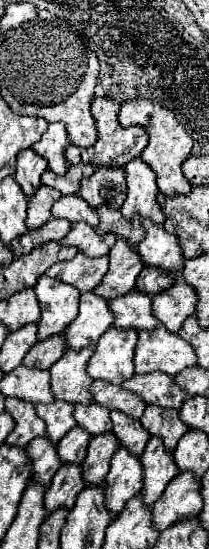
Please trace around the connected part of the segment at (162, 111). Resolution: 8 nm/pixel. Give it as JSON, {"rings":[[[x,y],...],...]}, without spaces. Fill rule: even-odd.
{"rings":[[[137,99],[137,101],[125,101],[121,105],[119,111],[119,123],[123,127],[131,127],[131,125],[141,125],[147,135],[149,135],[149,143],[141,153],[141,159],[157,173],[157,185],[159,191],[167,197],[177,197],[177,195],[189,195],[191,193],[191,183],[183,177],[181,173],[181,165],[185,161],[185,157],[189,157],[191,147],[193,147],[193,139],[185,133],[185,127],[177,121],[177,117],[173,115],[173,111],[165,109],[163,105],[155,103],[155,101],[147,101],[147,99]]]}

